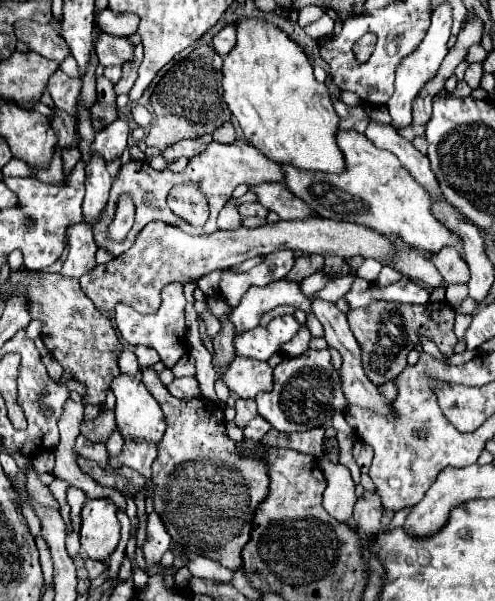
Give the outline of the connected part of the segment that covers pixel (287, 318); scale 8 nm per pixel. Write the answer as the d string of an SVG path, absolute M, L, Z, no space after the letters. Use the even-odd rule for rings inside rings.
M284 315L272 319L266 327L258 325L250 333L244 333L234 339L236 353L242 357L268 361L274 353L278 353L280 345L290 341L294 333L298 333L300 323L294 315Z

